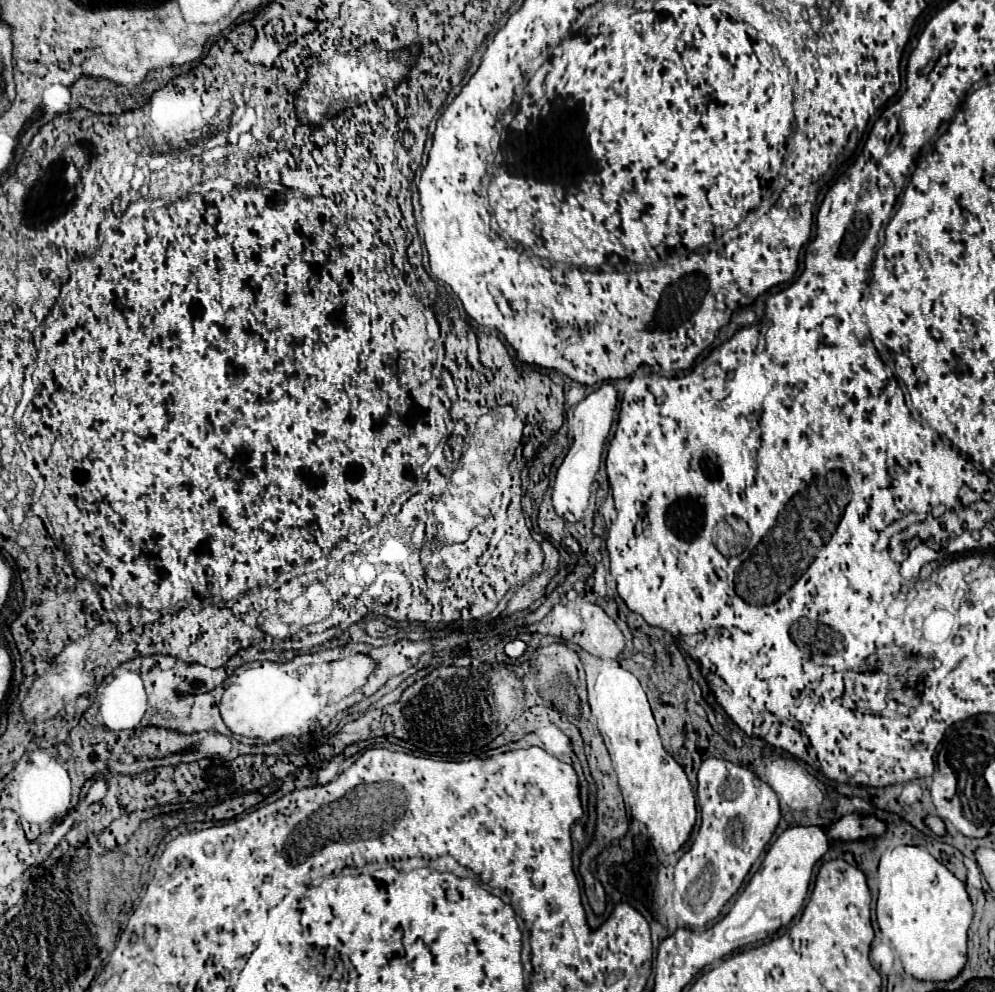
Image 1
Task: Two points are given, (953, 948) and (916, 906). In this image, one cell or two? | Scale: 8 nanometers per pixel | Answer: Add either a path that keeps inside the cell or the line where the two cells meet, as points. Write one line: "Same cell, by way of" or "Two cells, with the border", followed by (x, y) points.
Same cell, by way of (935, 930)

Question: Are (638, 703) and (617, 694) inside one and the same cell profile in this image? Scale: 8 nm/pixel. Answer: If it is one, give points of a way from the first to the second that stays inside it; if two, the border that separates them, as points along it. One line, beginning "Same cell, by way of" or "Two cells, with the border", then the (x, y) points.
Same cell, by way of (627, 705)

